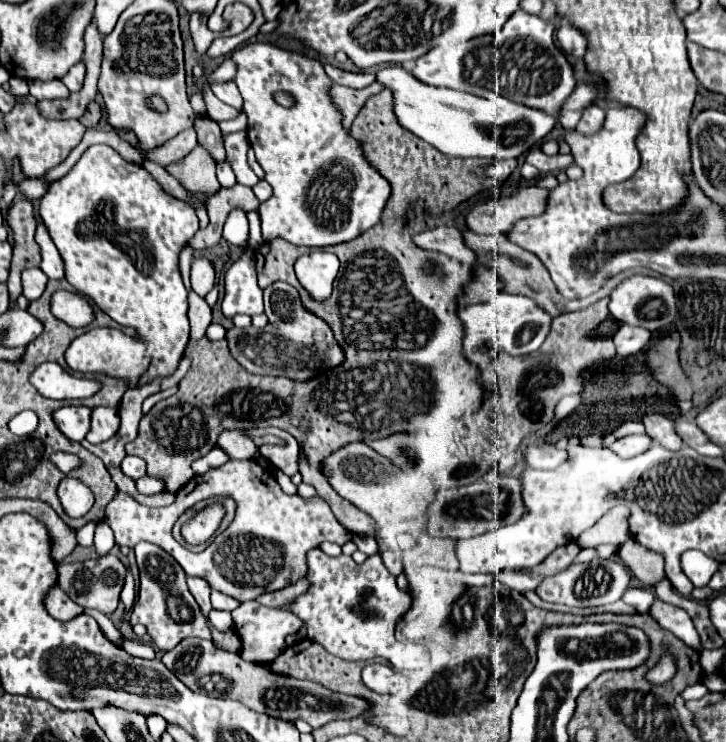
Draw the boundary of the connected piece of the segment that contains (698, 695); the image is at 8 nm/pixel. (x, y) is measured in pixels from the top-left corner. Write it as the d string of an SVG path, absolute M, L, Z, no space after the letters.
M696 683L696 685L692 685L692 687L686 687L680 695L682 695L684 701L688 701L688 699L702 699L706 693L708 693L706 685L704 685L704 683Z

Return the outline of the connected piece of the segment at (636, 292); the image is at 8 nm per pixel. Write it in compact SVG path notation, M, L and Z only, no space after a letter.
M630 275L622 283L618 283L614 287L614 291L610 293L608 313L620 323L638 325L638 327L656 331L656 329L662 329L674 321L674 317L676 317L676 295L674 295L674 289L670 287L670 283L666 283L660 277Z

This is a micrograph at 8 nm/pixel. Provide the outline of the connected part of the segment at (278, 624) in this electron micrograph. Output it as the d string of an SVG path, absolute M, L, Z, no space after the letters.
M242 601L234 611L232 611L232 621L236 635L242 641L240 647L240 657L250 663L272 663L272 639L276 643L282 643L290 635L290 611L280 611L280 609L270 609L264 607L256 601Z

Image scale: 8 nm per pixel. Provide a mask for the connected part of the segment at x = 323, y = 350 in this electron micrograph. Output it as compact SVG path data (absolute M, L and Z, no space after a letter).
M274 283L268 287L268 317L270 323L264 329L230 329L226 341L232 357L248 371L256 375L286 375L292 379L310 379L320 369L336 367L344 361L344 353L336 343L332 329L316 315L304 311L298 293L288 283Z

